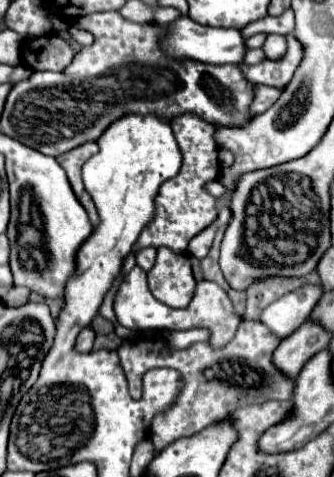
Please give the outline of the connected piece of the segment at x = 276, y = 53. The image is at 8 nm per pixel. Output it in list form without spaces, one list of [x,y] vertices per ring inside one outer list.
[[[267,35],[263,51],[269,51],[269,59],[281,59],[285,55],[287,41],[283,35]]]

